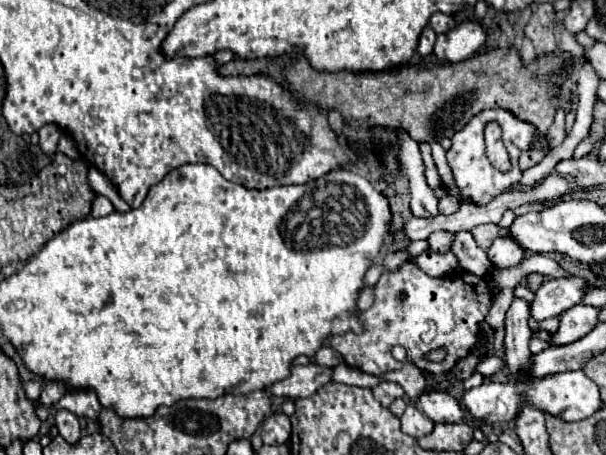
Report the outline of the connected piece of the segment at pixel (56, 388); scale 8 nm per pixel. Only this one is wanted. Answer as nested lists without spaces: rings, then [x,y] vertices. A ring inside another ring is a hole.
[[[44,381],[44,389],[42,389],[42,395],[40,395],[40,399],[36,401],[36,405],[42,403],[42,405],[50,407],[50,405],[56,403],[64,393],[66,393],[66,385],[64,385],[64,383],[60,383],[60,381]]]

